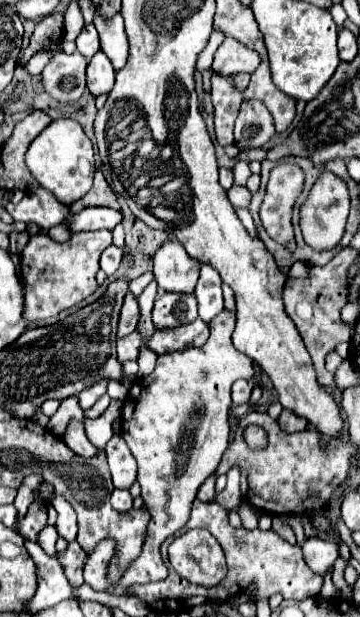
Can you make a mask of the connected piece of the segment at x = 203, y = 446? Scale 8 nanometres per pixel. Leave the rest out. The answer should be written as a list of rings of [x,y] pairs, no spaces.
[[[223,310],[217,314],[209,322],[209,330],[209,340],[201,348],[187,348],[159,356],[153,374],[133,382],[129,390],[121,414],[121,436],[139,464],[137,482],[143,488],[143,500],[151,512],[151,522],[139,558],[131,562],[117,584],[107,582],[107,566],[115,552],[115,541],[106,538],[97,544],[83,570],[85,582],[93,590],[125,594],[133,584],[149,584],[167,578],[167,568],[161,560],[159,548],[165,538],[185,526],[199,486],[217,470],[221,456],[229,446],[231,428],[227,418],[231,406],[231,386],[239,378],[253,378],[255,364],[231,342],[235,312]]]

